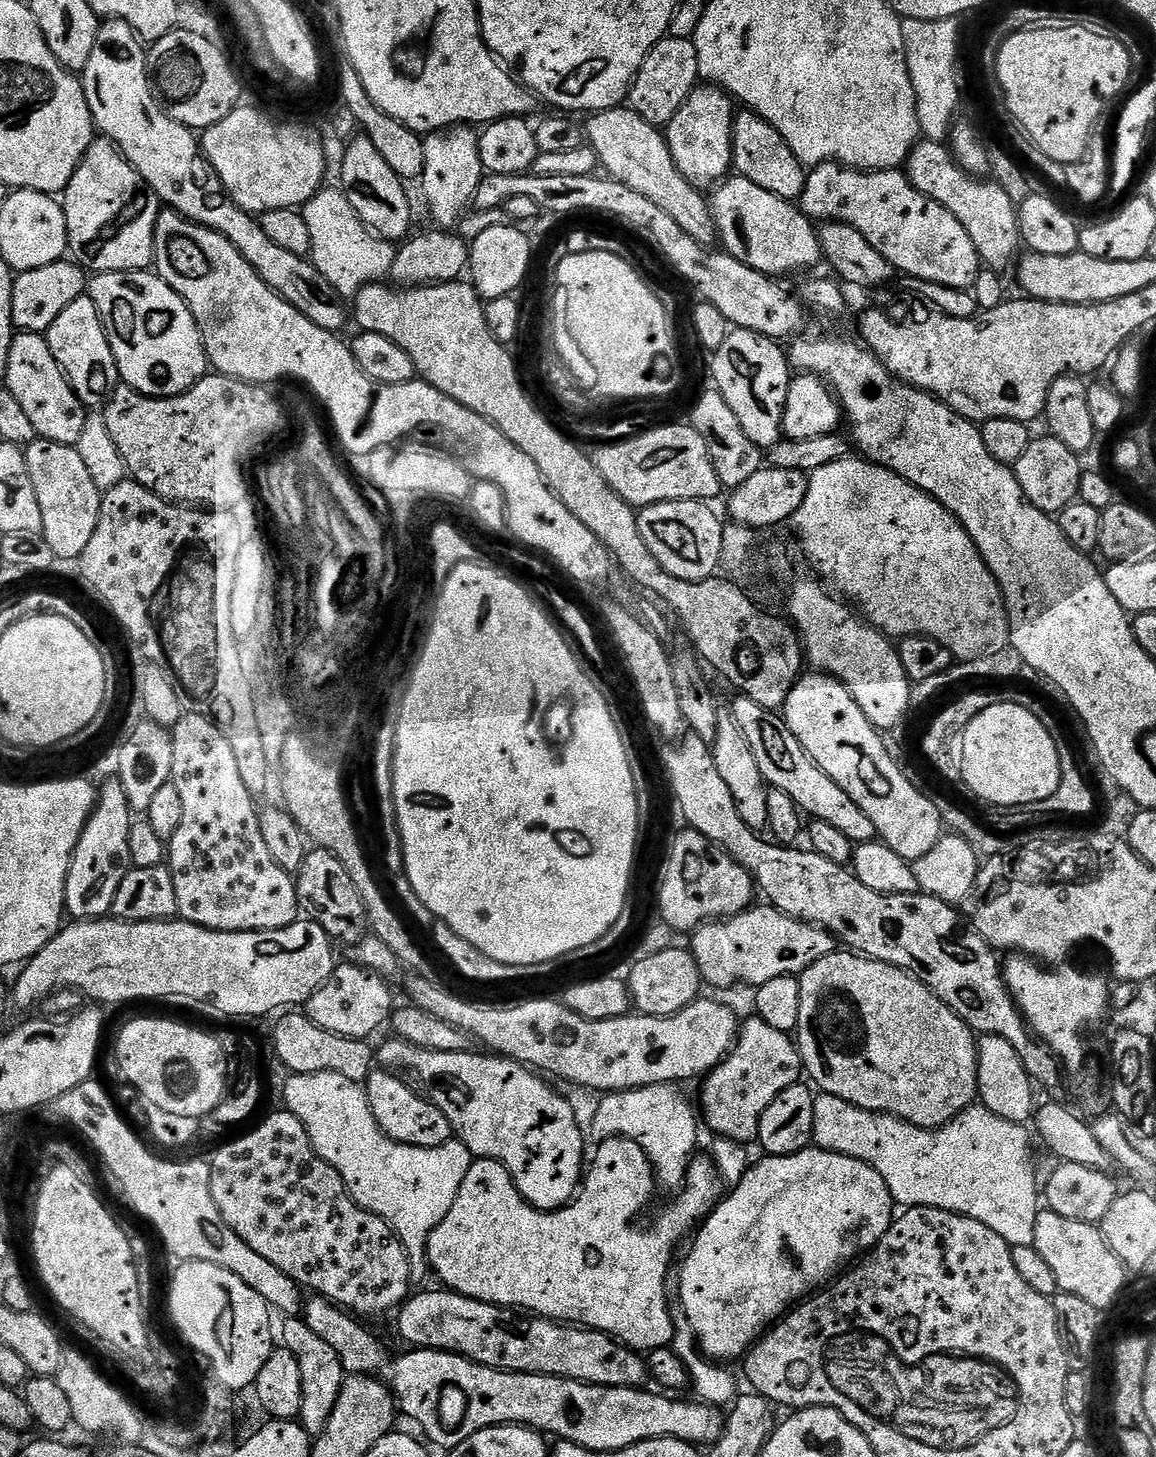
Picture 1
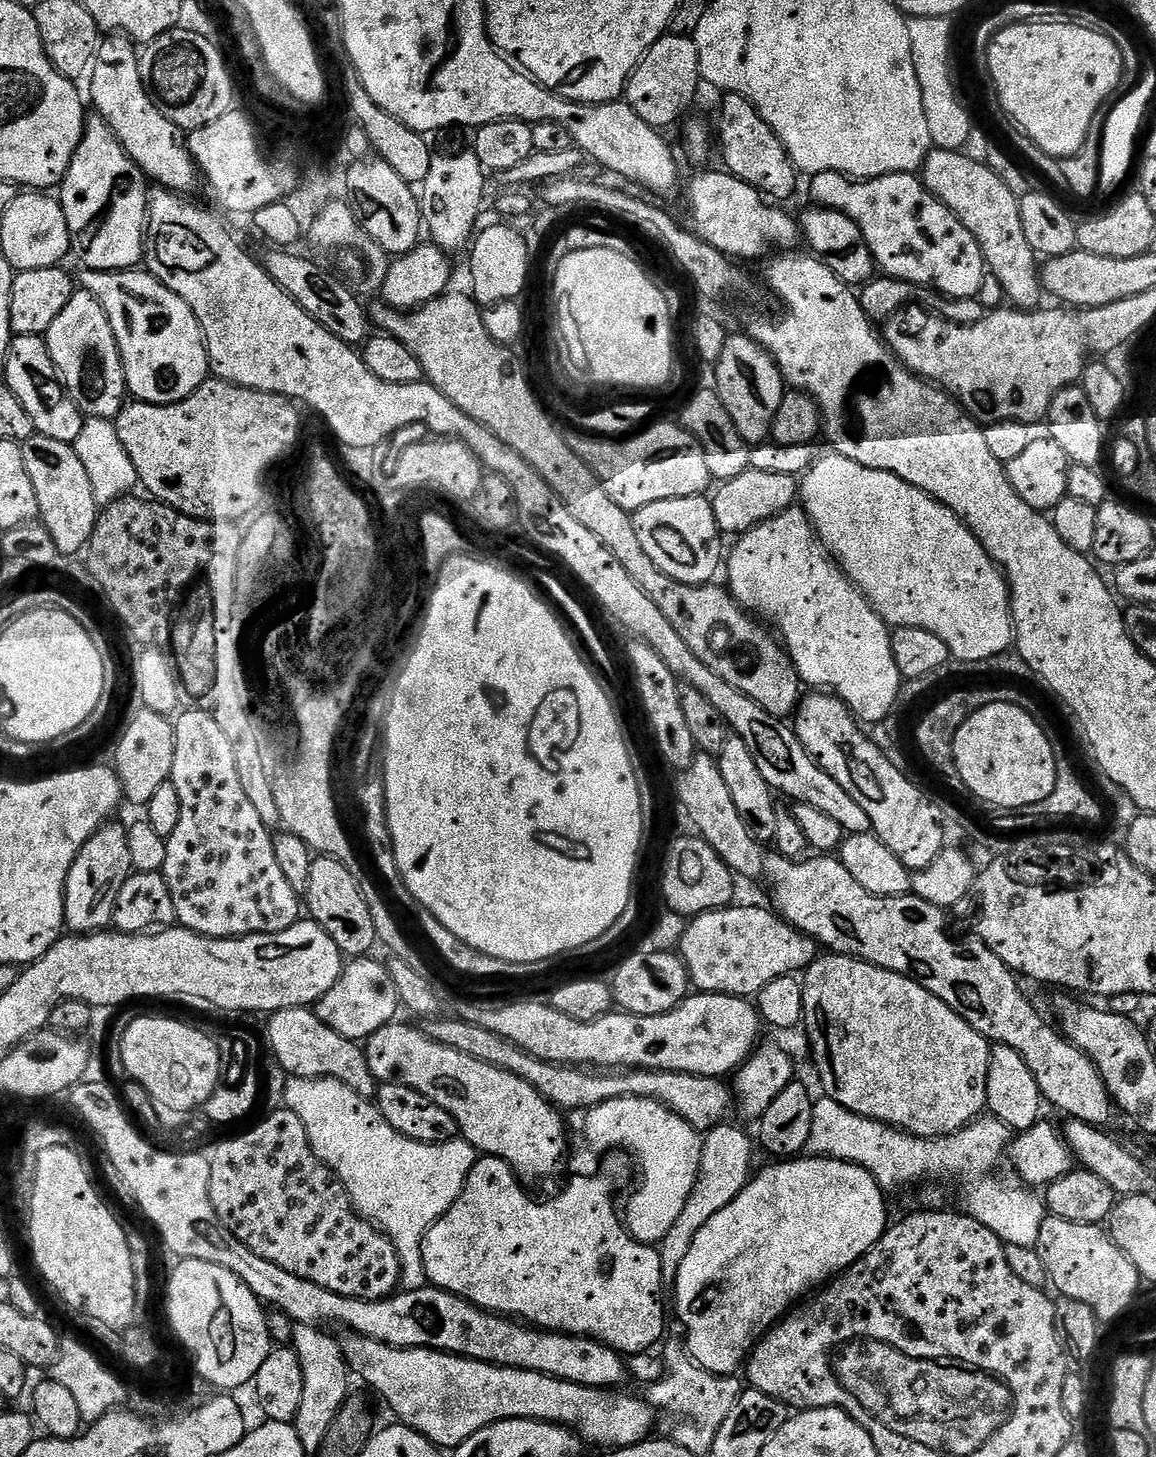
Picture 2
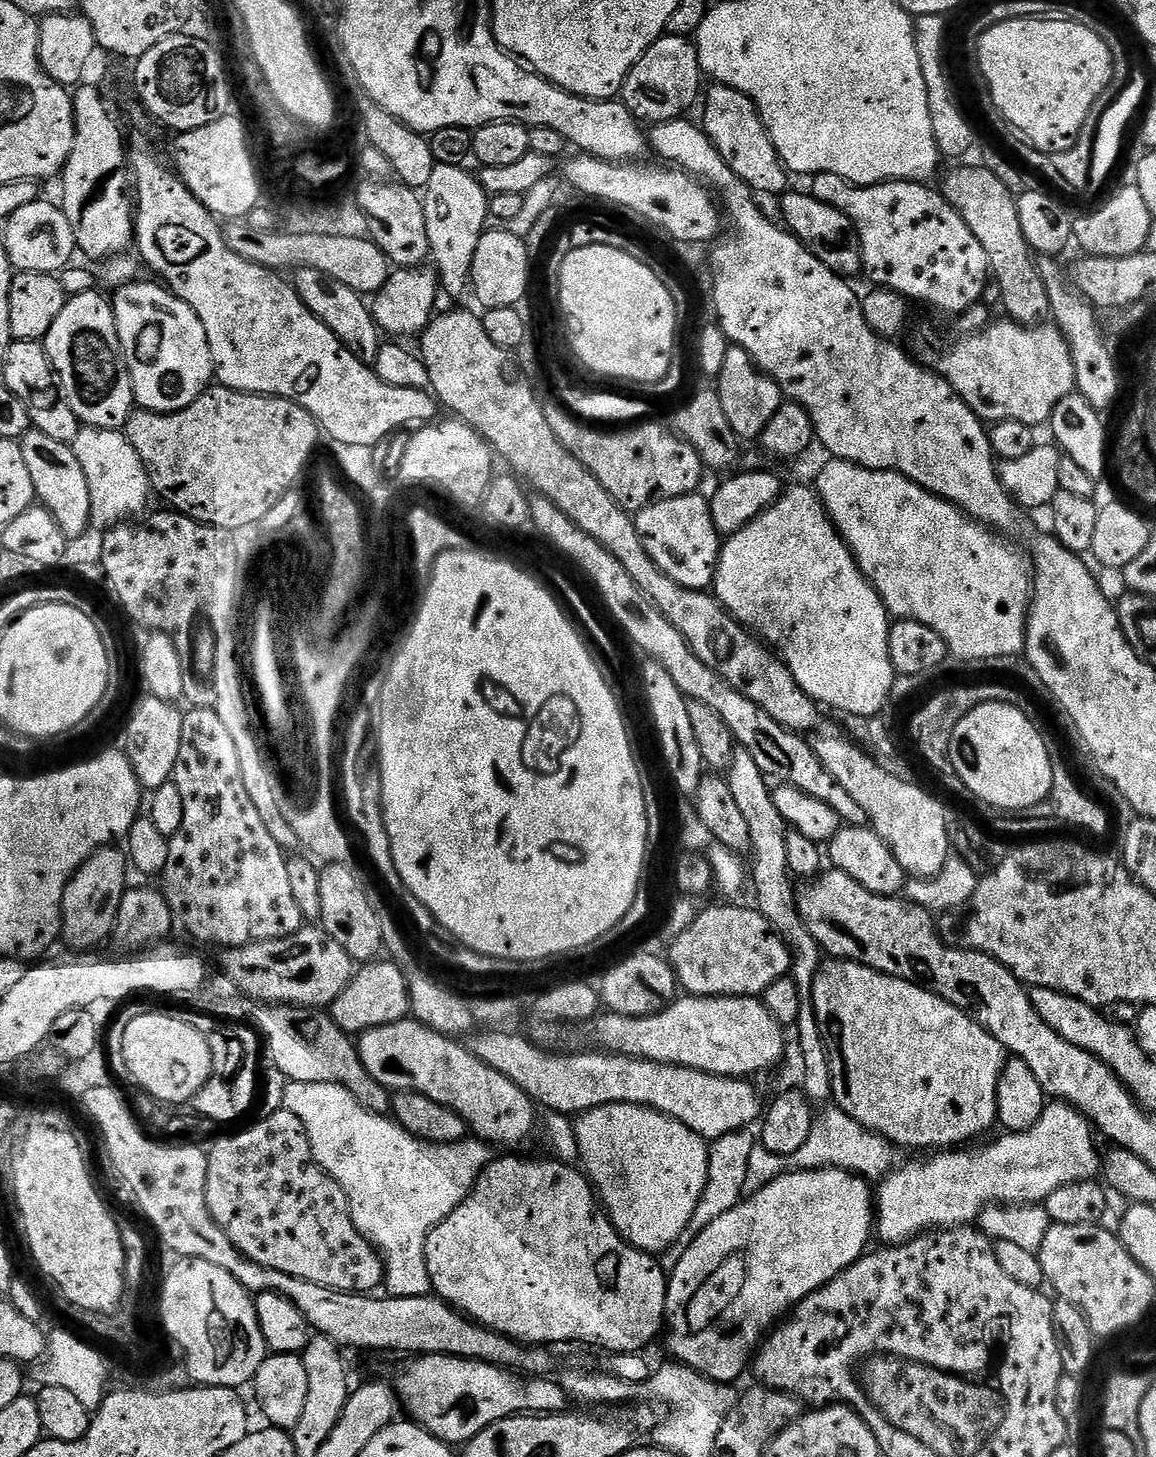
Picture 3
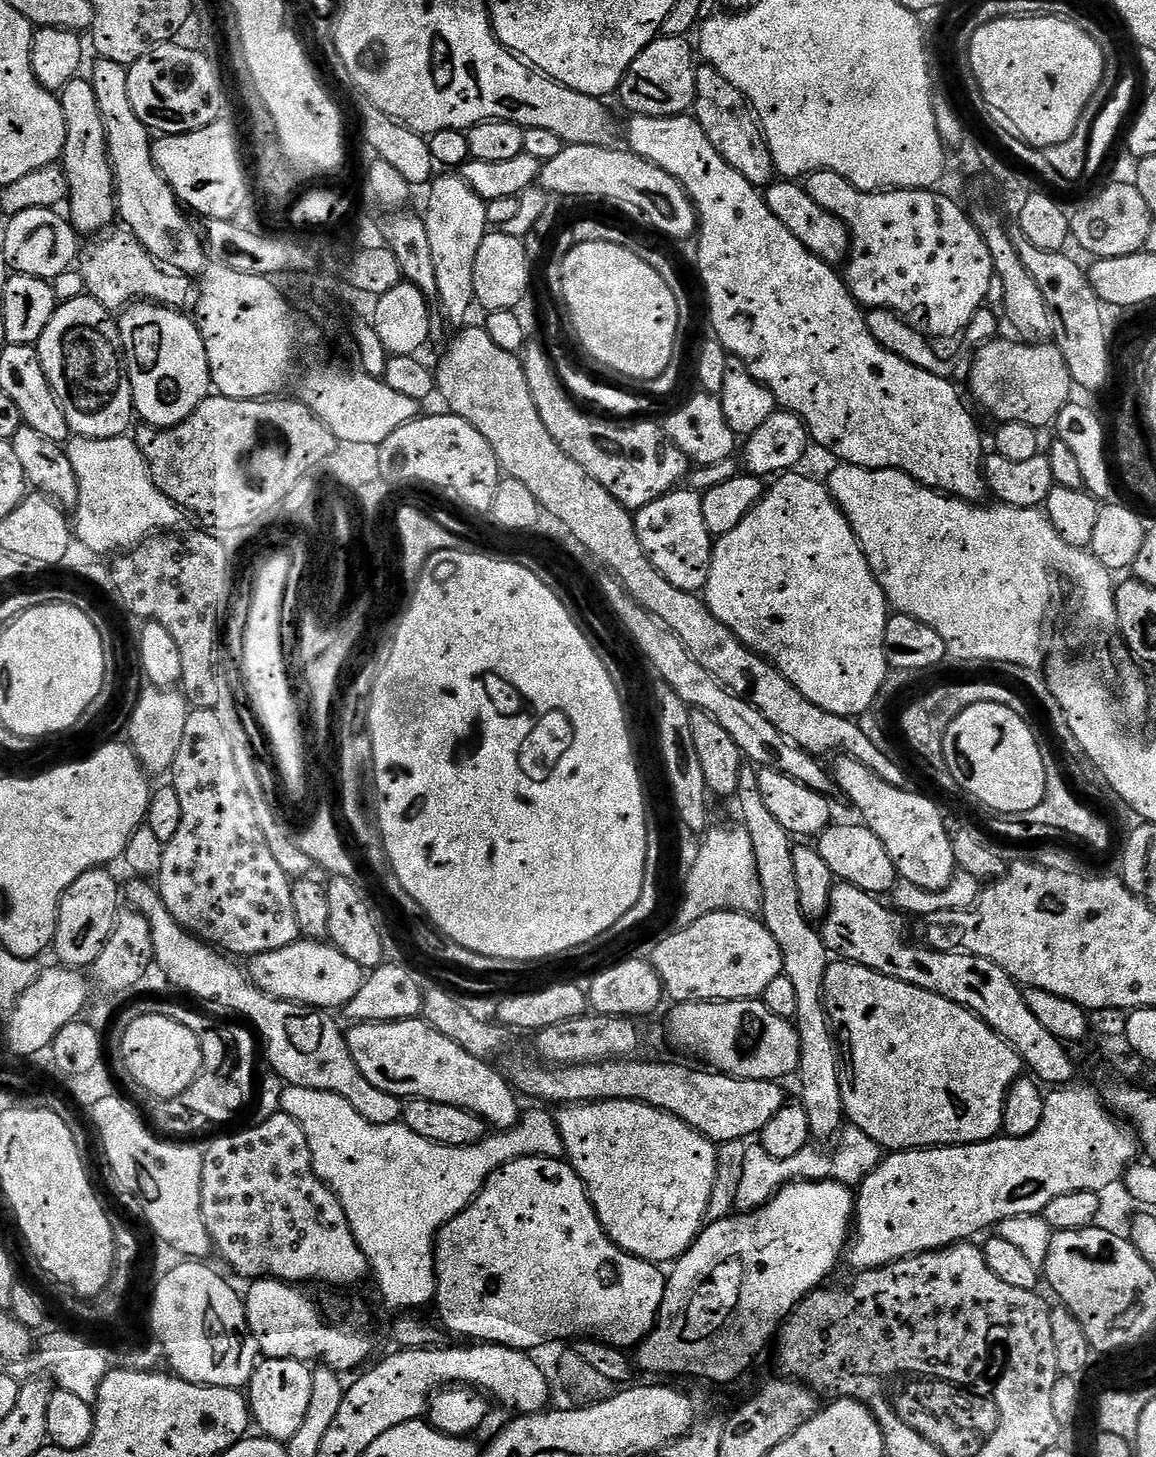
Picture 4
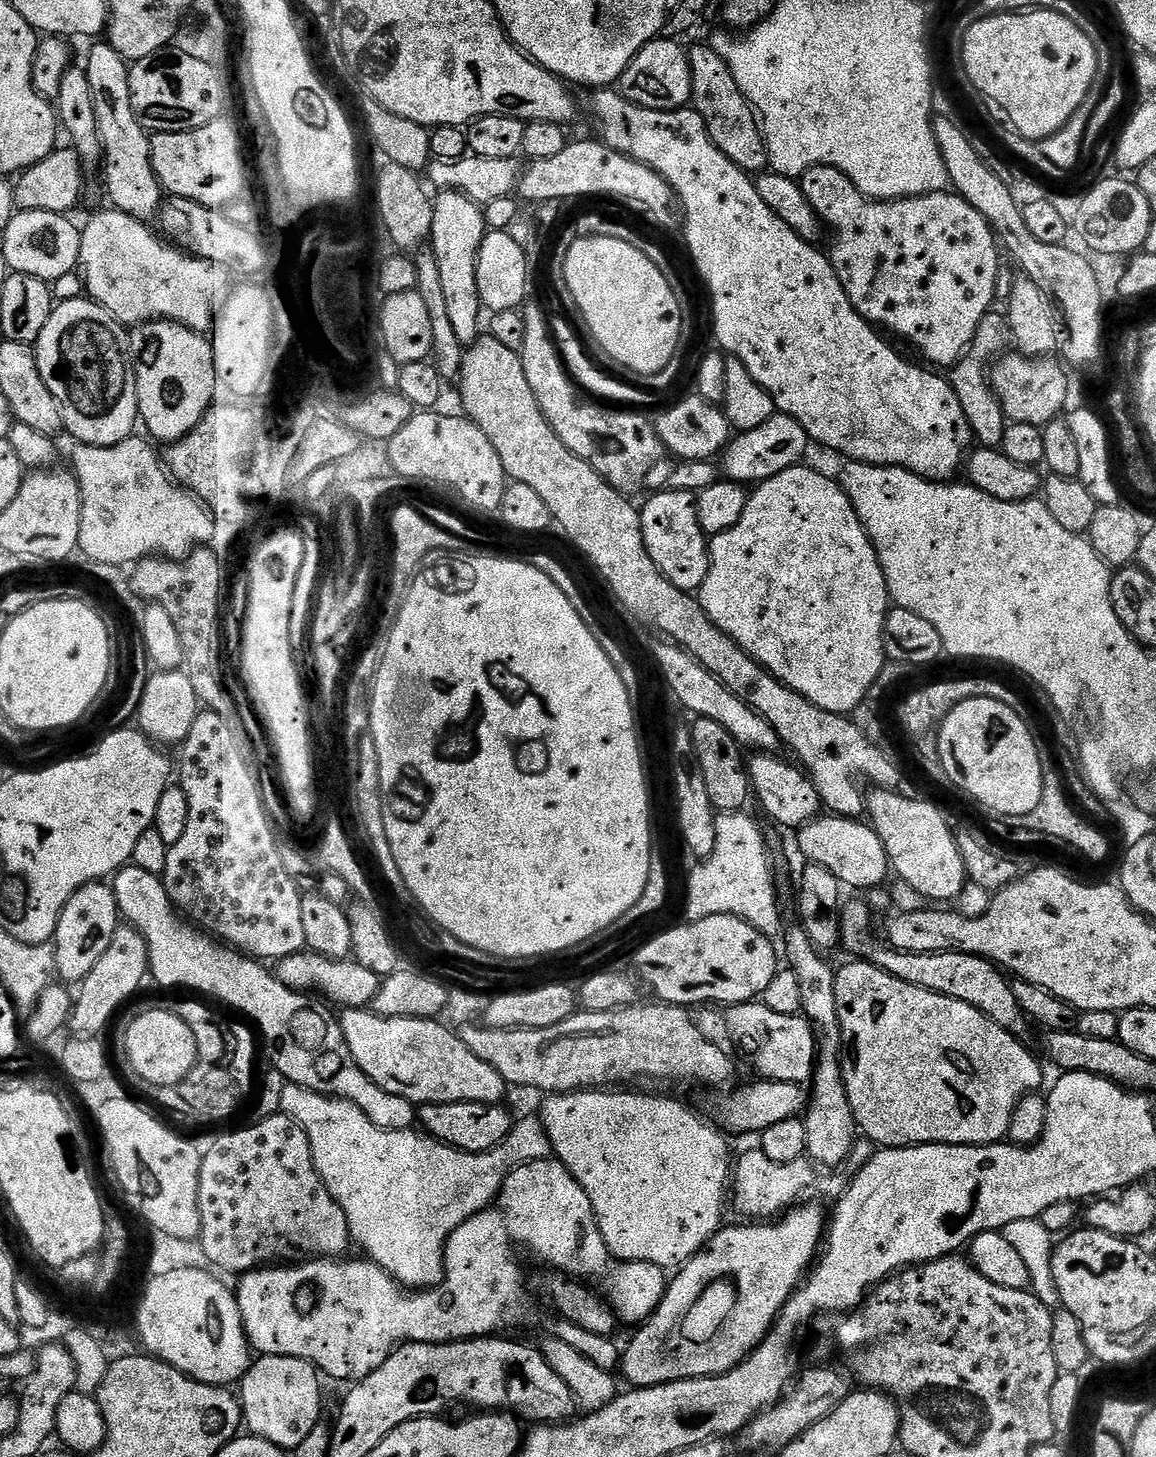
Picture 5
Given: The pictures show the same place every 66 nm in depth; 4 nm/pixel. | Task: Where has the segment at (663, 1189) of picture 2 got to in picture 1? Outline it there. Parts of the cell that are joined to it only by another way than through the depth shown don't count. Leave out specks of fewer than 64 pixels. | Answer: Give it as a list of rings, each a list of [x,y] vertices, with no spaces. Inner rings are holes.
[[[651,1084],[628,1092],[609,1092],[592,1116],[592,1132],[597,1141],[625,1136],[642,1146],[661,1189],[683,1189],[688,1168],[698,1152],[696,1139],[701,1128],[698,1112],[692,1109],[691,1102],[678,1089],[676,1084]]]

